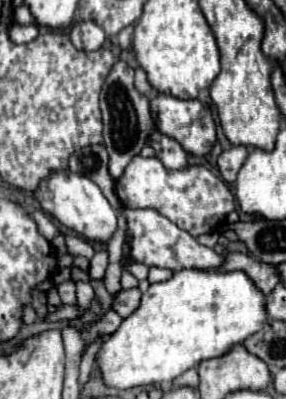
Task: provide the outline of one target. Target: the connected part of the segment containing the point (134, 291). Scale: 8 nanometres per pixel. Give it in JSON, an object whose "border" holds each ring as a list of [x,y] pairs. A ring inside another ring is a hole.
{"border":[[[130,288],[130,290],[120,290],[116,296],[114,296],[114,302],[112,302],[112,308],[122,316],[126,318],[128,314],[132,314],[136,308],[138,308],[138,302],[140,302],[140,290],[138,288]]]}

